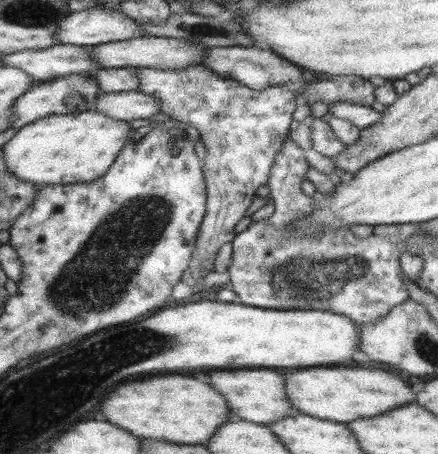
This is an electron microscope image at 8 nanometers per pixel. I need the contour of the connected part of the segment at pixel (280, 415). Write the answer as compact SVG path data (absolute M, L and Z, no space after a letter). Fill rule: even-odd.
M228 369L222 372L212 372L212 384L228 398L234 419L244 419L258 424L270 425L276 421L296 414L296 406L288 396L287 378L278 370Z

